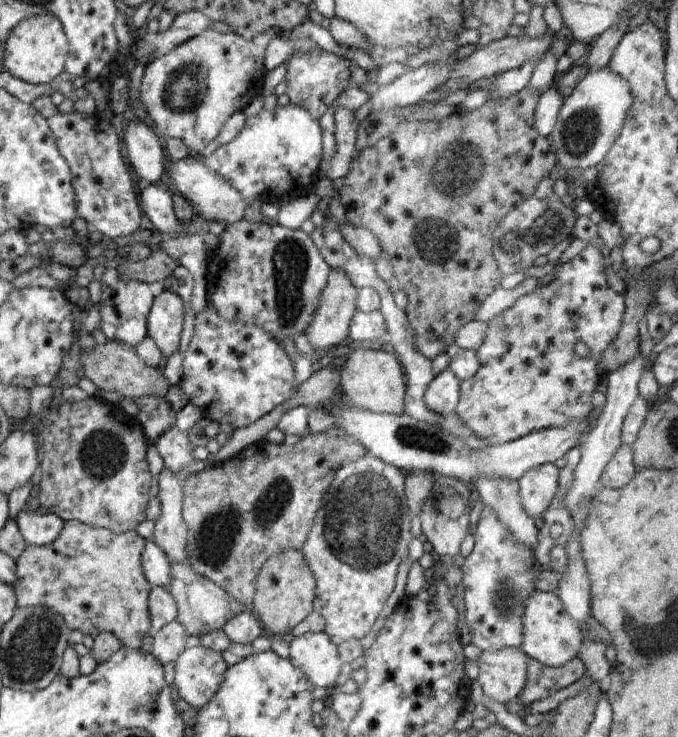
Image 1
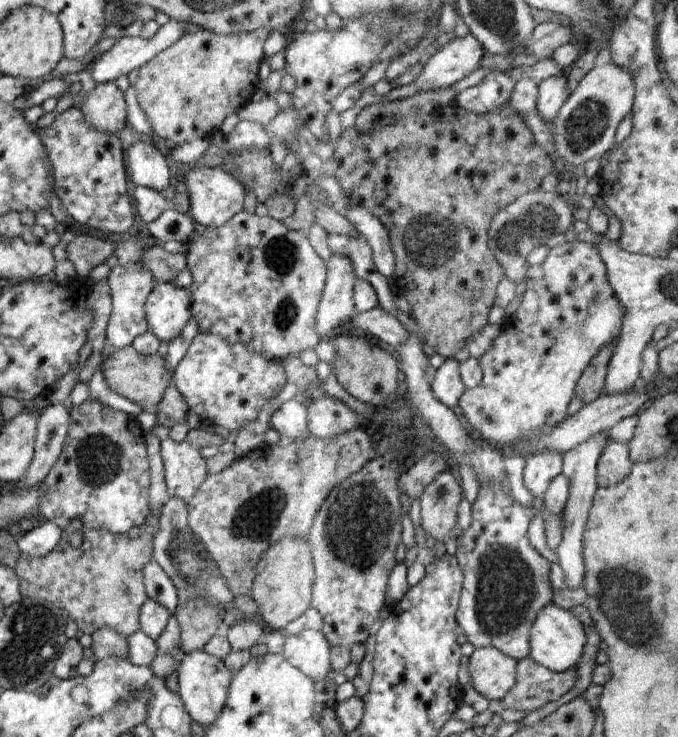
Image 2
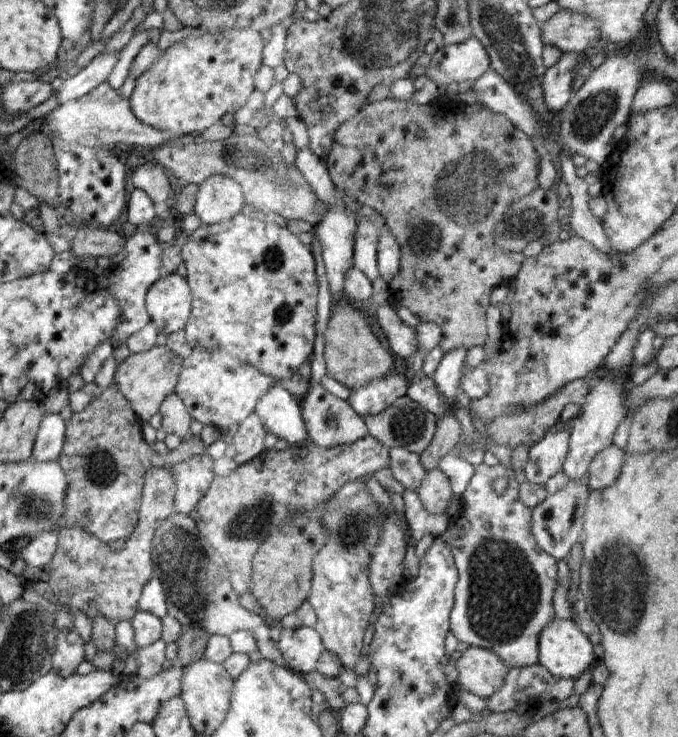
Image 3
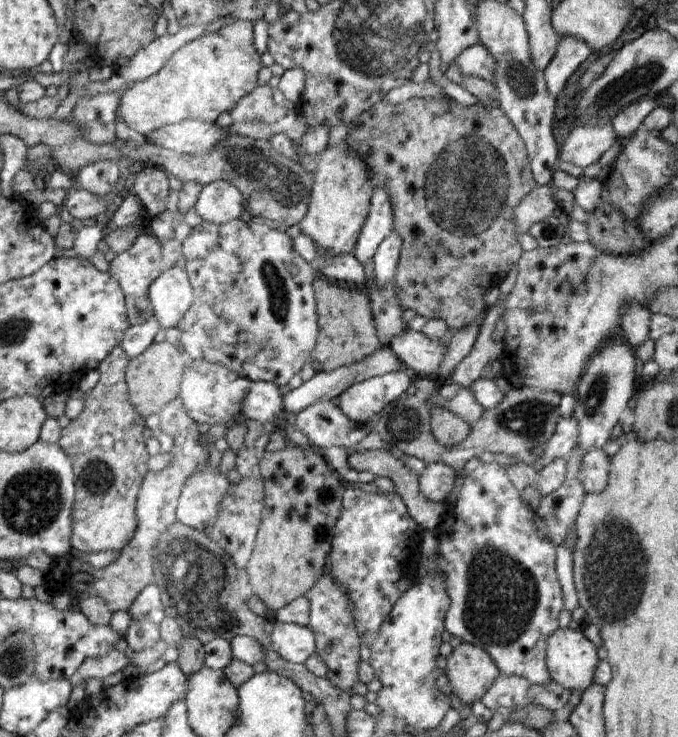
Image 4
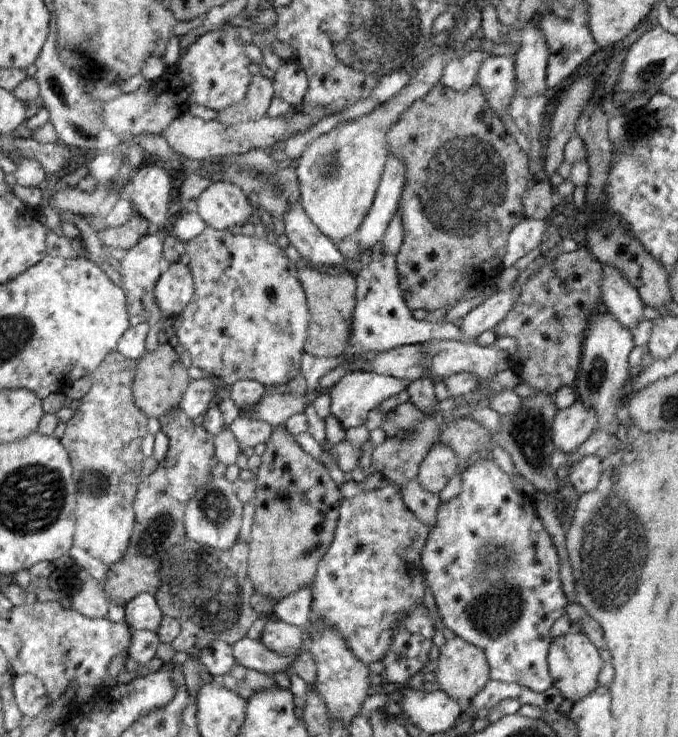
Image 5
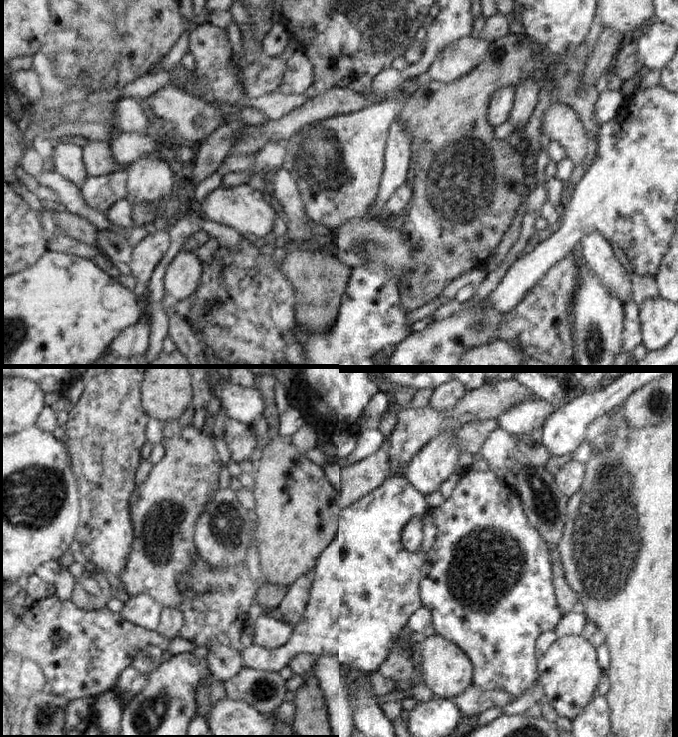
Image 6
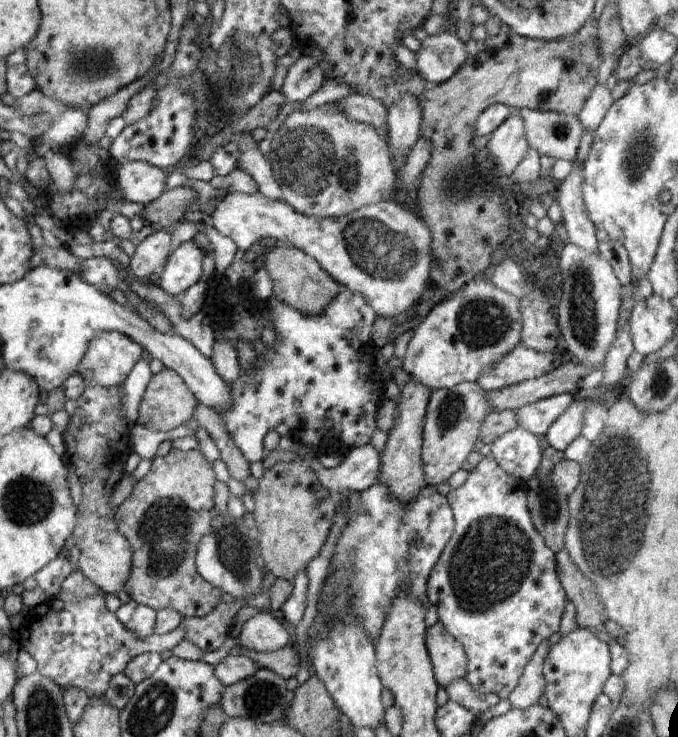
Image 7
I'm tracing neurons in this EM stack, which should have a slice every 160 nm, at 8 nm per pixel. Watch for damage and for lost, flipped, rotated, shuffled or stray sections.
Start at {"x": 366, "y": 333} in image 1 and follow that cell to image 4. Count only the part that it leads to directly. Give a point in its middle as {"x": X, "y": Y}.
{"x": 423, "y": 357}

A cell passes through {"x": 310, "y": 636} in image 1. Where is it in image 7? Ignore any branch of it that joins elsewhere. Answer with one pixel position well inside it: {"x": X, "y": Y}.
{"x": 262, "y": 633}

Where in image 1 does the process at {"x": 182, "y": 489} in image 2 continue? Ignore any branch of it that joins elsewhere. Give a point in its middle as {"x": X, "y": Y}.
{"x": 177, "y": 451}

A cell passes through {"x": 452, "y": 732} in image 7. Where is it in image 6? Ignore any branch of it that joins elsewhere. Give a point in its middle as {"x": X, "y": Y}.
{"x": 435, "y": 719}

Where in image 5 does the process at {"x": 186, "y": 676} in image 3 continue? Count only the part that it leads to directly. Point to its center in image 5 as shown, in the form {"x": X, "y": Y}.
{"x": 220, "y": 713}

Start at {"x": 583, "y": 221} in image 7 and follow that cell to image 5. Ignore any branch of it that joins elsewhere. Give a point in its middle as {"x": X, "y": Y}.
{"x": 620, "y": 297}

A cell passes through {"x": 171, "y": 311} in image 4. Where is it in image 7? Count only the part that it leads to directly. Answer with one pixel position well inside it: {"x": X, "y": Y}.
{"x": 184, "y": 267}

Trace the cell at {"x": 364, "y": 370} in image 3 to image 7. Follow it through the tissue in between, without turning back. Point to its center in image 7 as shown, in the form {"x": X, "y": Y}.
{"x": 300, "y": 282}

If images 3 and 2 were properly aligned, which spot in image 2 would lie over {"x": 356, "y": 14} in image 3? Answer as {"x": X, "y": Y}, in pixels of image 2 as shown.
{"x": 356, "y": 14}

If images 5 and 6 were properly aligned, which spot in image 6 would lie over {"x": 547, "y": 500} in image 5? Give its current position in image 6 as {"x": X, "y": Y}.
{"x": 541, "y": 504}

